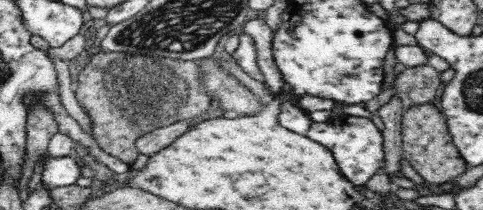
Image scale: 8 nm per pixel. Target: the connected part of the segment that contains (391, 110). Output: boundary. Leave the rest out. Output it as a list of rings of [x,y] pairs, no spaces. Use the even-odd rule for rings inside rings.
[[[394,92],[390,100],[376,112],[384,123],[382,134],[384,137],[384,156],[387,164],[385,172],[388,176],[392,175],[393,172],[400,172],[398,161],[403,154],[401,149],[403,145],[401,118],[404,111],[402,99]]]

